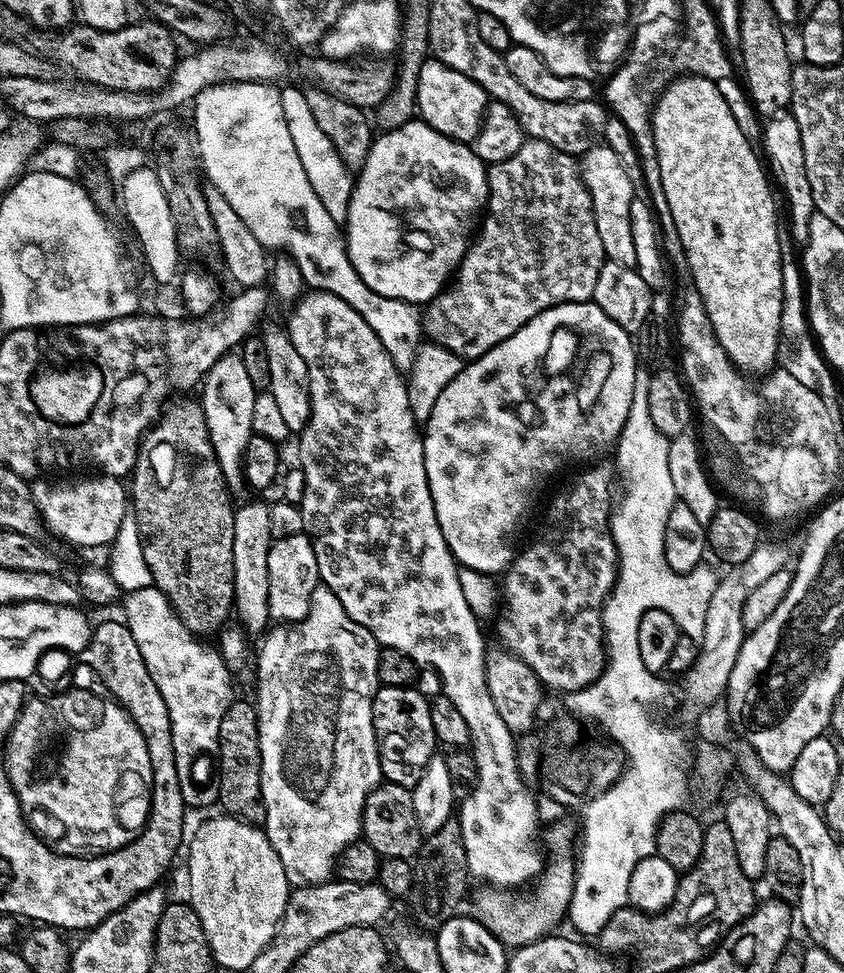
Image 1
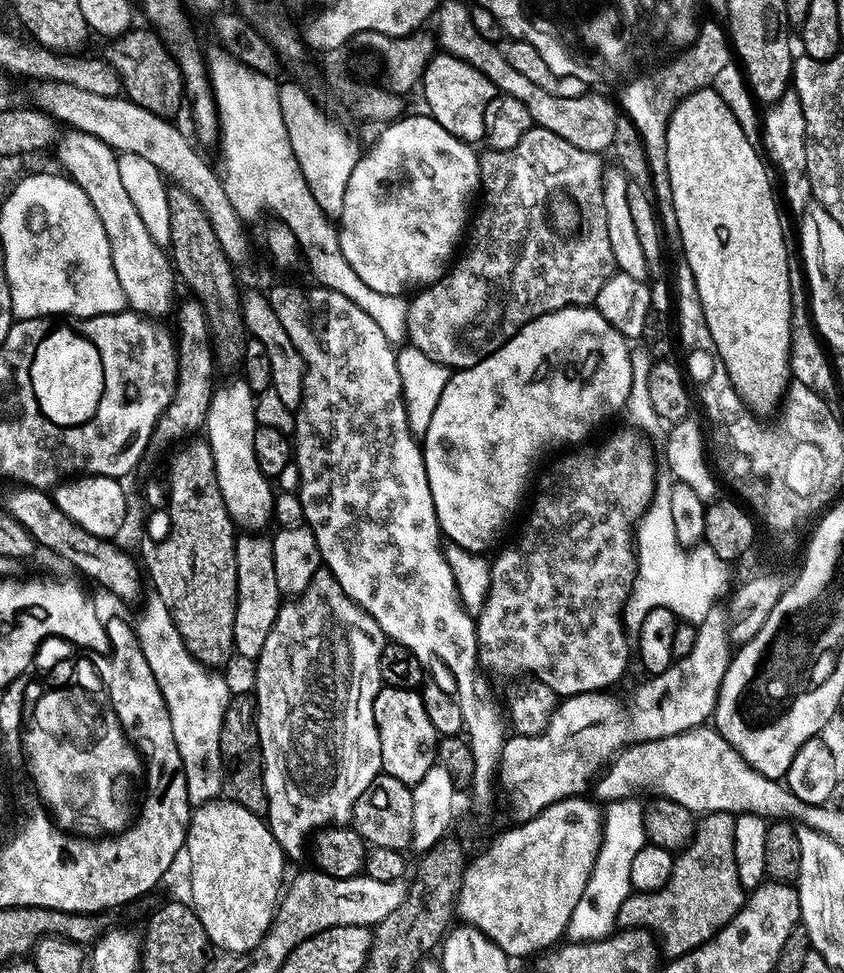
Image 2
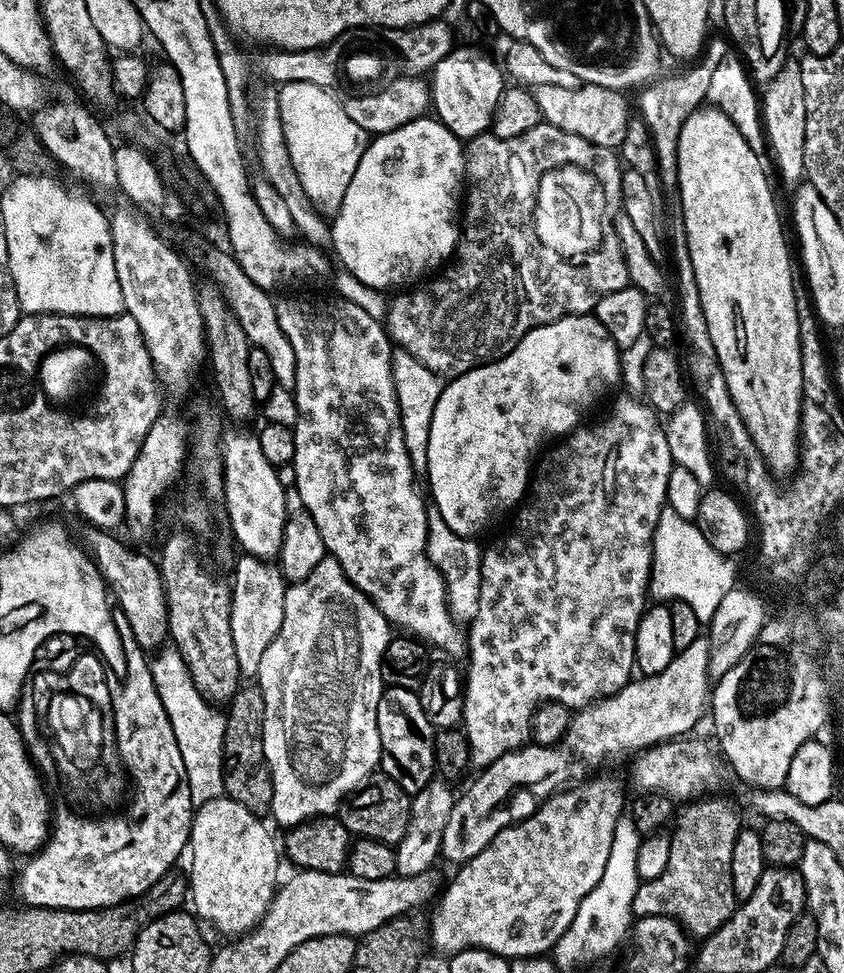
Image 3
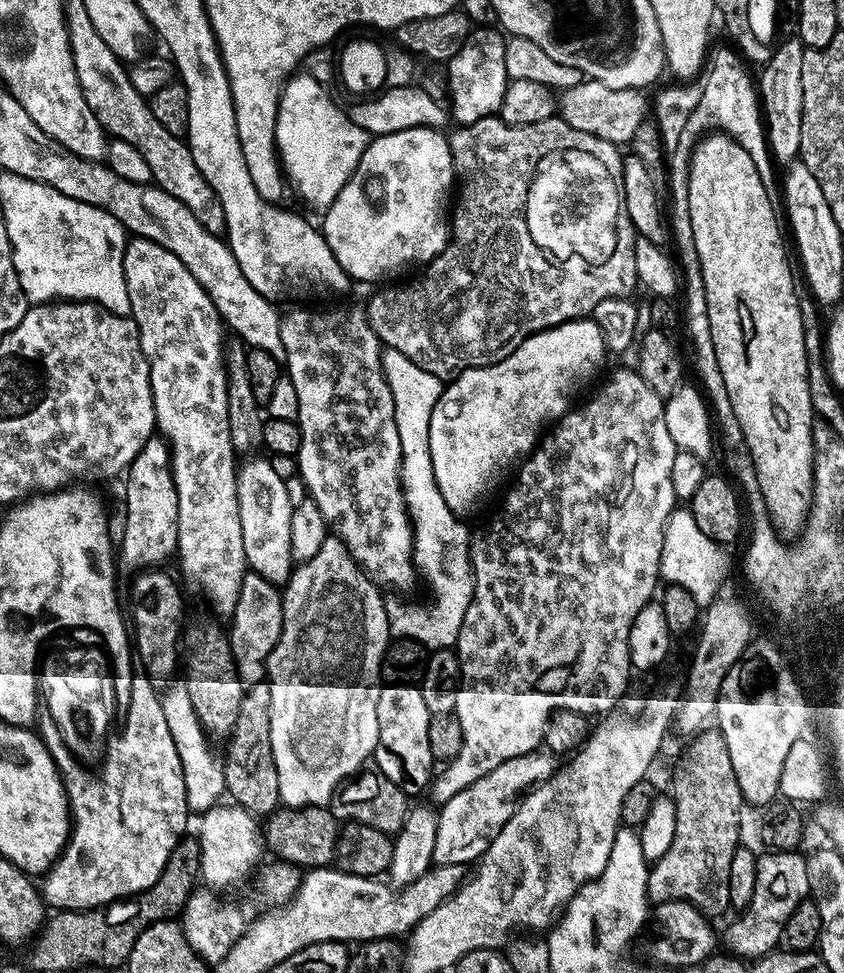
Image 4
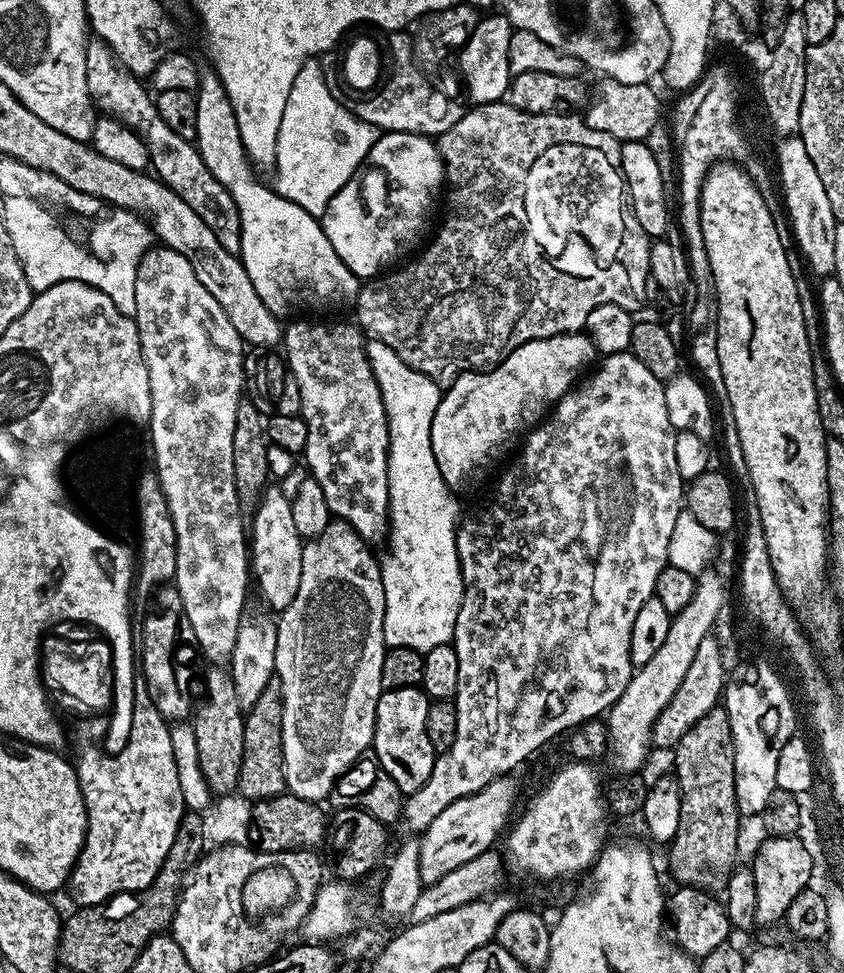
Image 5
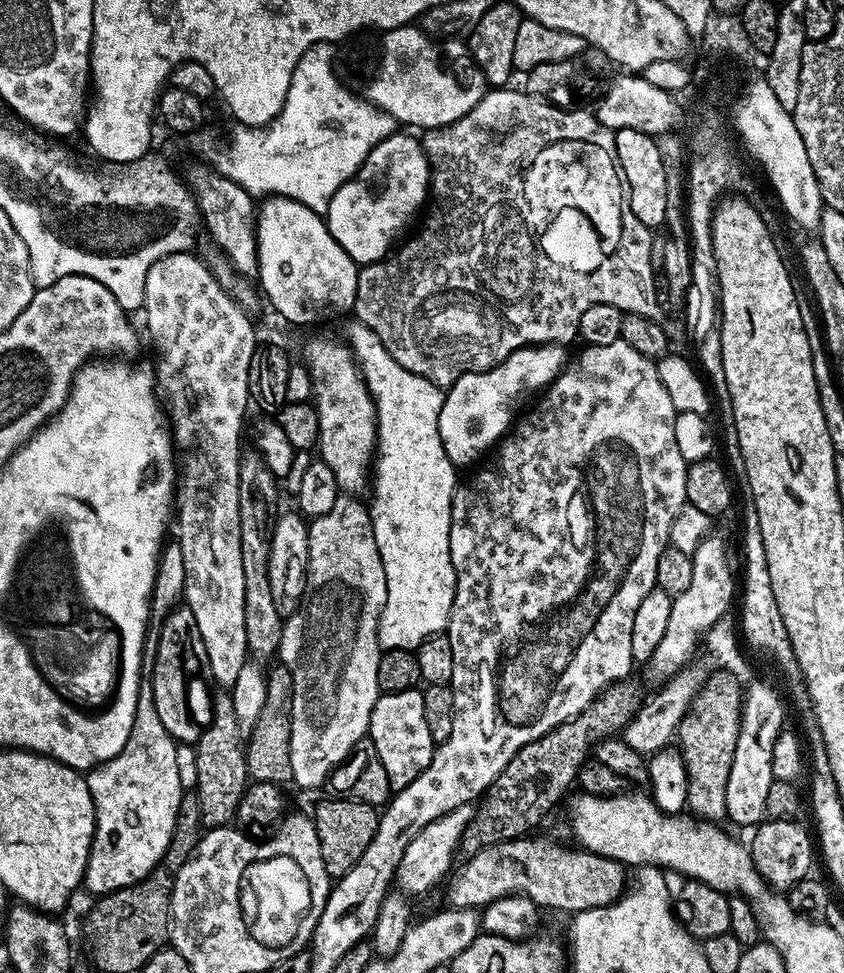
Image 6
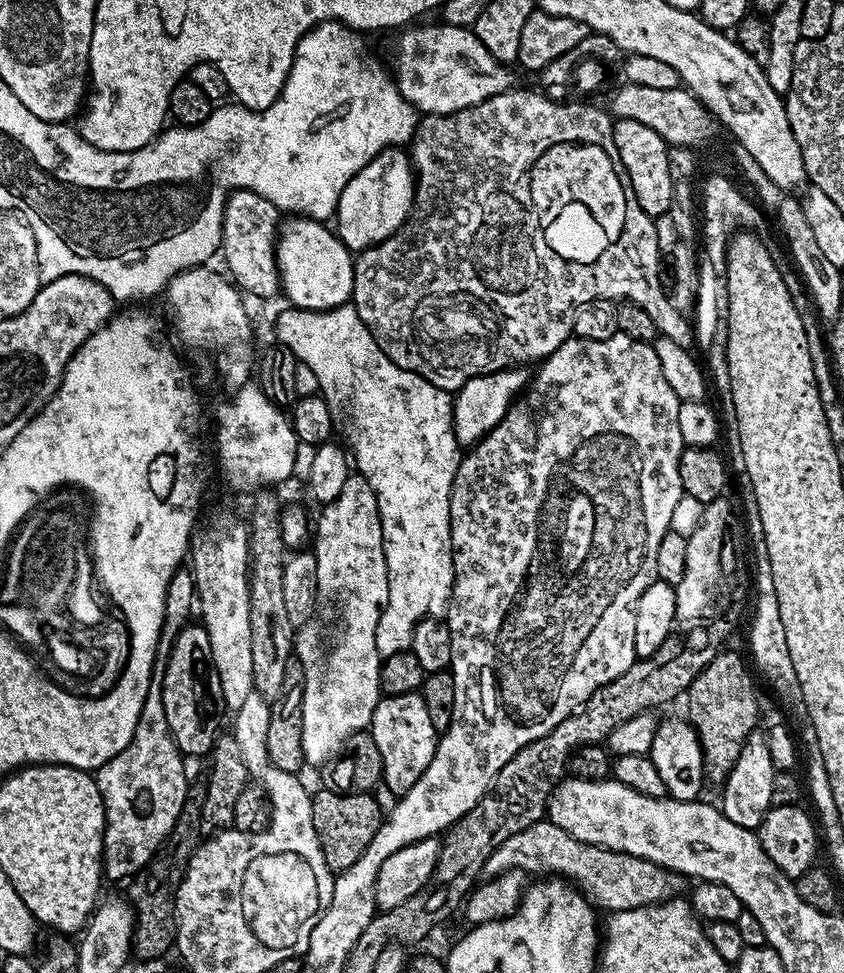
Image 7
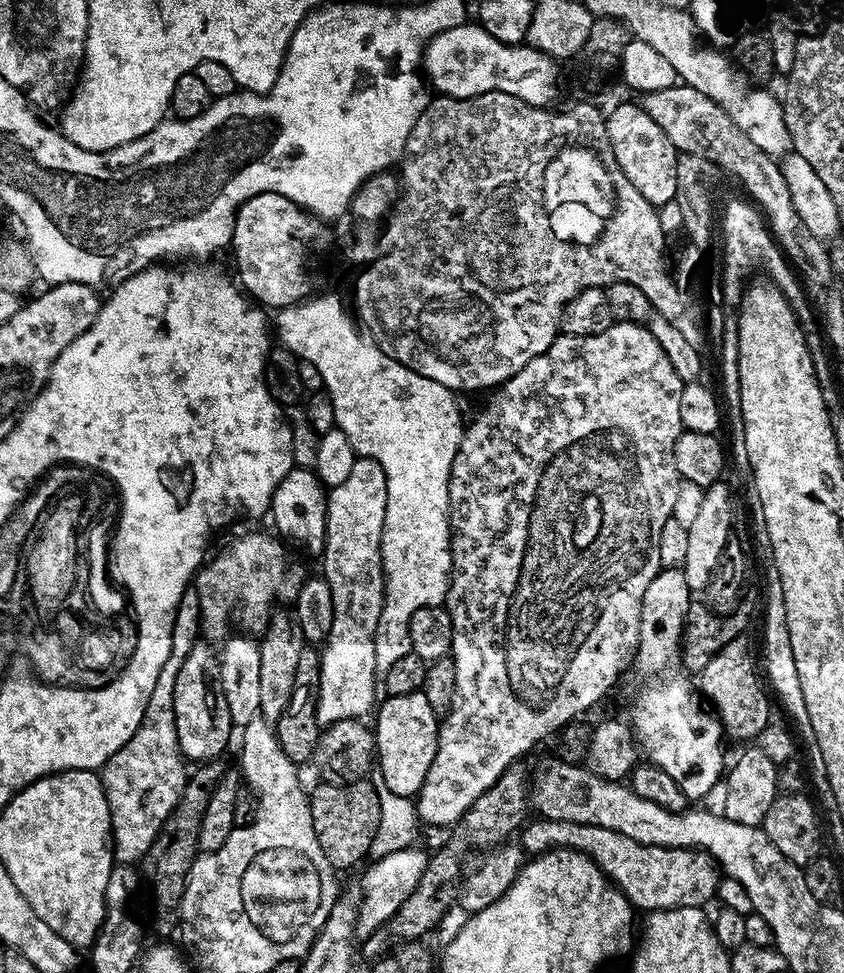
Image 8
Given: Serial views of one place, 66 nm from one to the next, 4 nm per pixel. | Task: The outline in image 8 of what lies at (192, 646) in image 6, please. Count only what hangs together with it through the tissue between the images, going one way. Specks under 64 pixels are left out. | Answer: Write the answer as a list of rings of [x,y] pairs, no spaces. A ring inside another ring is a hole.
[[[197,642],[193,645],[192,649],[186,658],[182,662],[182,668],[178,670],[178,682],[174,682],[174,726],[178,730],[178,746],[180,747],[180,755],[184,757],[185,761],[192,762],[212,762],[217,758],[220,758],[220,755],[228,748],[228,743],[233,743],[234,732],[232,736],[232,731],[234,731],[234,725],[232,719],[230,718],[230,706],[226,706],[226,694],[222,694],[222,682],[220,681],[220,662],[215,651],[211,652],[203,642]]]

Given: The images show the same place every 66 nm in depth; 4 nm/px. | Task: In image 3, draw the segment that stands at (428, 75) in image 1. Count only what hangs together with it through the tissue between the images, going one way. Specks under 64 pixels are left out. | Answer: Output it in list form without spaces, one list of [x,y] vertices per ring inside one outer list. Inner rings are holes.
[[[453,47],[452,52],[446,54],[446,58],[442,58],[442,62],[438,62],[438,66],[434,66],[430,73],[431,111],[435,119],[442,121],[454,135],[460,137],[461,141],[472,140],[491,129],[496,108],[500,106],[500,97],[506,89],[504,80],[506,81],[506,76],[501,65],[497,61],[495,64],[486,53],[479,52],[476,48]]]

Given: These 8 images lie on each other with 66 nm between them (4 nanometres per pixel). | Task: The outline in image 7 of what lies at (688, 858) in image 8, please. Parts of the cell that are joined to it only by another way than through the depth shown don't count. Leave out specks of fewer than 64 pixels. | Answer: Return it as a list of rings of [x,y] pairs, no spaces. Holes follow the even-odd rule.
[[[547,818],[534,822],[534,826],[526,826],[526,830],[518,830],[518,834],[506,838],[506,842],[502,842],[502,846],[498,846],[498,850],[494,850],[494,854],[490,854],[490,858],[485,862],[483,875],[491,878],[512,869],[528,874],[555,874],[583,892],[589,904],[597,909],[605,908],[605,913],[608,914],[679,897],[686,883],[685,877],[679,872],[660,868],[649,860],[580,842],[566,830],[554,826]]]

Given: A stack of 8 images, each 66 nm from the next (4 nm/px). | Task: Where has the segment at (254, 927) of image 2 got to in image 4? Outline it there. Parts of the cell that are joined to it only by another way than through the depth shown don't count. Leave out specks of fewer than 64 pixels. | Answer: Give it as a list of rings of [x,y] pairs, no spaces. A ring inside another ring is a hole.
[[[215,806],[203,813],[198,831],[200,841],[200,874],[209,889],[228,888],[231,884],[240,884],[248,875],[257,871],[261,863],[260,855],[265,855],[266,845],[262,839],[262,828],[257,817],[247,812],[245,808],[231,806],[222,808]]]

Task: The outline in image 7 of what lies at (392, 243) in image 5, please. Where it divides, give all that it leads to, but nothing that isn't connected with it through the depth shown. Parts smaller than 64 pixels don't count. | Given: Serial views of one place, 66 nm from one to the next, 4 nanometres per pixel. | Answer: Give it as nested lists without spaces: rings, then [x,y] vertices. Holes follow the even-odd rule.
[[[403,147],[383,148],[374,159],[350,182],[338,198],[334,217],[334,231],[349,252],[359,254],[365,248],[373,248],[390,238],[406,222],[412,213],[412,202],[416,199],[416,173],[409,153]]]

